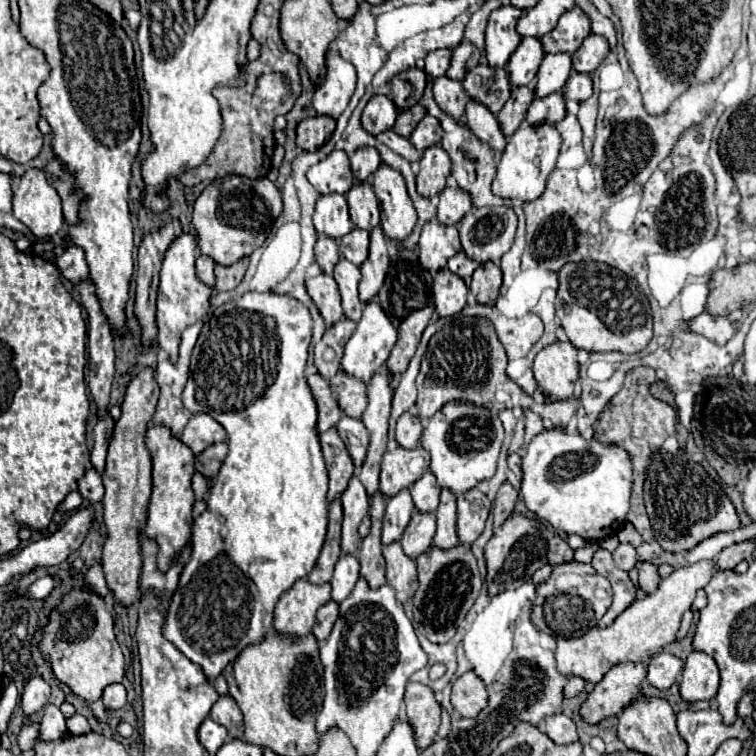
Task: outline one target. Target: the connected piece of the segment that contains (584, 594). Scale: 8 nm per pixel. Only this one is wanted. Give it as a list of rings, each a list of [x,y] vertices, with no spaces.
[[[568,561],[552,567],[552,575],[538,585],[536,599],[532,607],[532,623],[550,635],[562,637],[582,637],[588,629],[596,627],[598,619],[608,611],[612,603],[610,581],[598,575],[592,565]]]

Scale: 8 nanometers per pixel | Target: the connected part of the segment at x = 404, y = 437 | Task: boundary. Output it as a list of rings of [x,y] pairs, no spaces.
[[[404,413],[398,419],[396,425],[396,441],[400,447],[416,447],[422,435],[422,421],[412,415],[412,413]]]

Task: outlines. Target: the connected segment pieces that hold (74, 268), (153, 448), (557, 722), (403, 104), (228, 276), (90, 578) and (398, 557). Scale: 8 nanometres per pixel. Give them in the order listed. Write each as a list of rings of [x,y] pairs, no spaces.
[[[64,237],[64,253],[54,263],[60,269],[60,273],[72,283],[78,283],[88,277],[86,255],[82,247],[78,247],[76,243],[70,243],[70,237]]]
[[[150,427],[146,433],[146,443],[152,457],[154,483],[144,533],[158,543],[158,569],[166,573],[170,569],[170,563],[174,563],[174,555],[178,555],[178,551],[188,545],[192,535],[194,493],[190,487],[190,479],[194,475],[194,453],[182,441],[174,439],[166,427]]]
[[[558,713],[552,715],[544,721],[544,733],[556,743],[556,745],[570,745],[574,741],[578,741],[578,733],[576,733],[576,725],[570,717]]]
[[[412,67],[390,79],[388,99],[394,101],[398,111],[408,111],[422,99],[424,87],[426,87],[426,73]]]
[[[242,257],[238,263],[230,265],[230,267],[222,267],[216,265],[216,291],[232,291],[240,285],[240,281],[244,279],[244,273],[248,269],[248,257]]]
[[[94,565],[94,567],[88,569],[88,573],[86,573],[86,577],[84,577],[84,589],[94,591],[96,595],[102,595],[102,597],[106,597],[106,595],[110,593],[100,565]]]
[[[392,543],[382,549],[386,559],[386,579],[388,585],[396,591],[396,599],[406,603],[418,591],[418,577],[416,577],[416,563],[404,555],[400,543]]]

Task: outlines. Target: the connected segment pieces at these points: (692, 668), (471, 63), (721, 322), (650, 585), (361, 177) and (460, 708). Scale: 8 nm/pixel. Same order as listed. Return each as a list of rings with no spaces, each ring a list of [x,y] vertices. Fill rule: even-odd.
[[[692,651],[684,663],[682,681],[680,681],[680,695],[684,701],[702,701],[712,699],[718,691],[718,667],[716,661],[700,651]]]
[[[462,41],[452,51],[452,61],[450,61],[450,69],[446,71],[446,77],[454,81],[462,81],[466,73],[472,71],[478,63],[480,63],[480,51],[472,43]]]
[[[704,311],[690,321],[690,331],[704,335],[718,345],[724,345],[736,333],[736,323],[732,323],[726,315],[710,315]]]
[[[638,563],[638,573],[640,573],[640,579],[638,579],[638,585],[644,593],[654,593],[658,583],[660,583],[660,575],[658,575],[658,567],[652,565],[652,563]]]
[[[372,147],[358,149],[358,151],[350,157],[350,163],[352,163],[352,175],[354,175],[354,181],[356,181],[356,183],[368,181],[368,177],[382,165],[378,151],[372,149]]]
[[[468,671],[452,685],[450,701],[462,717],[476,717],[488,705],[488,693],[482,679],[474,671]]]

